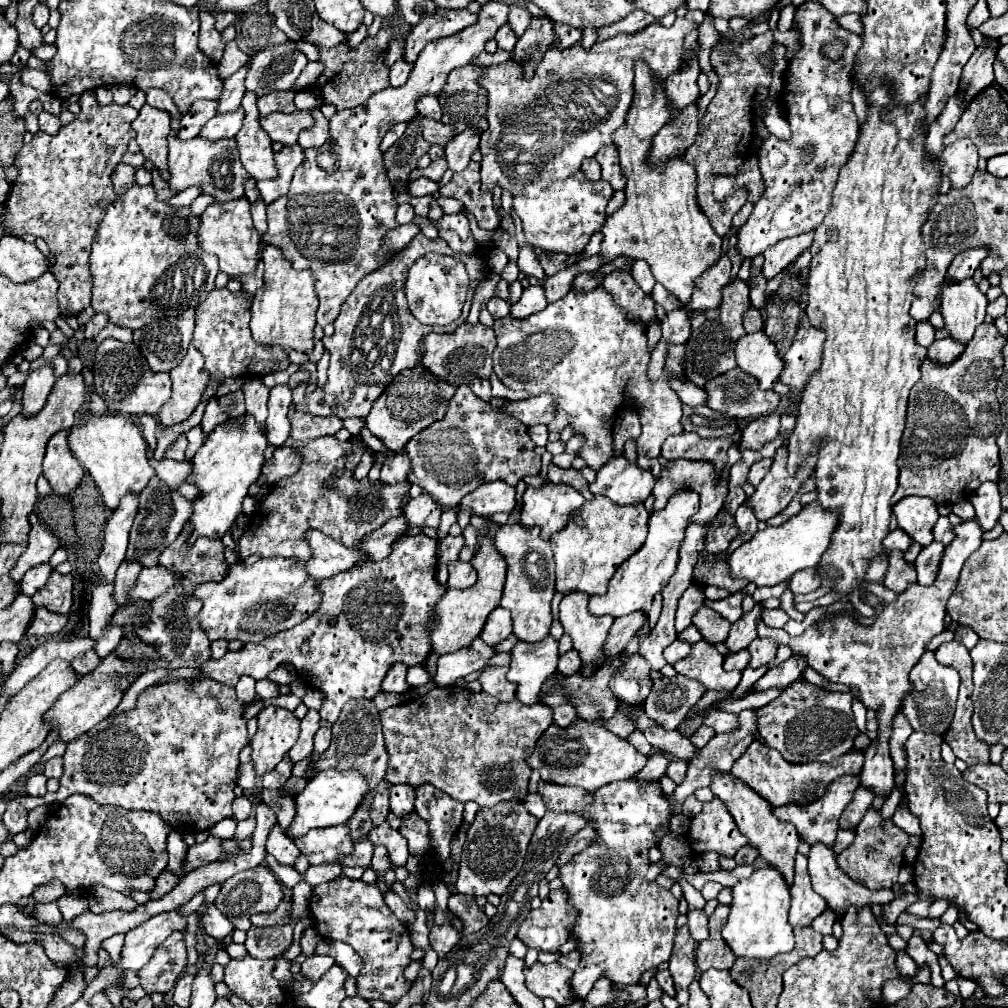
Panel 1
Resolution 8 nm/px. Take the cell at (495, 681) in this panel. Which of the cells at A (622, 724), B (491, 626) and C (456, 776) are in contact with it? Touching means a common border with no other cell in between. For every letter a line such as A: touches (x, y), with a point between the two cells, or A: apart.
A: apart
B: apart
C: touches (497, 698)

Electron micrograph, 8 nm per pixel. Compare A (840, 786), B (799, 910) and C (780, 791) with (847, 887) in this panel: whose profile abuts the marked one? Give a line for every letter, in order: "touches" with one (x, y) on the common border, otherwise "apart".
A: touches (823, 845)
B: touches (812, 887)
C: apart

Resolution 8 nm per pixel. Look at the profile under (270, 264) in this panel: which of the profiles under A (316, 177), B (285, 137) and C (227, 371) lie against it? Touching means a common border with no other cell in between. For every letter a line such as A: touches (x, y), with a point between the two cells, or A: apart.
A: touches (301, 269)
B: apart
C: touches (251, 332)

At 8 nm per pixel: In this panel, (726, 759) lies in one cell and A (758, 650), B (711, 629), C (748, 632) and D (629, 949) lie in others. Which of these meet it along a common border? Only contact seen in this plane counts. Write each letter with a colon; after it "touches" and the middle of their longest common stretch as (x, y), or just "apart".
A: apart
B: apart
C: apart
D: touches (670, 801)

